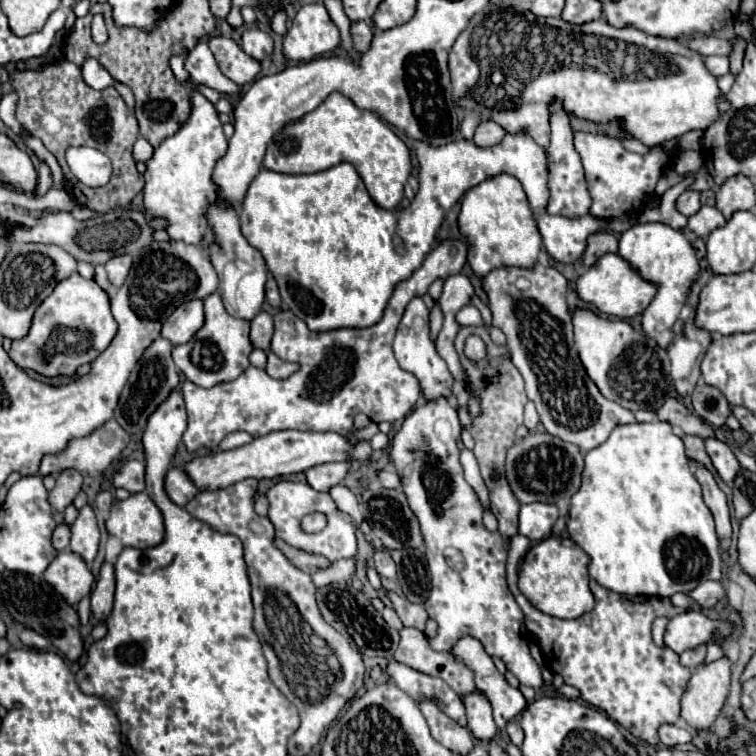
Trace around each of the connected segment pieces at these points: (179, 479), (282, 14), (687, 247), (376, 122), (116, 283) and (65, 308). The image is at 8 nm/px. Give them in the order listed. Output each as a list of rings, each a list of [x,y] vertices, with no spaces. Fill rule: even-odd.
[[[169,469],[165,479],[165,491],[173,503],[185,507],[187,501],[191,501],[199,493],[199,487],[187,477],[183,469]]]
[[[284,8],[276,9],[272,15],[271,28],[276,33],[286,33],[287,31],[287,13]]]
[[[637,223],[621,235],[617,253],[625,261],[629,261],[629,265],[633,269],[637,269],[645,281],[649,281],[657,287],[657,293],[655,293],[651,305],[641,315],[641,331],[645,337],[655,339],[659,347],[667,349],[679,337],[679,333],[675,333],[673,325],[679,321],[679,315],[687,301],[687,293],[689,293],[691,285],[699,279],[699,261],[695,257],[691,243],[685,239],[685,235],[681,231],[671,229],[669,225]]]
[[[331,93],[331,97],[327,97],[327,101],[323,101],[323,105],[319,105],[311,113],[303,115],[299,121],[285,125],[269,143],[265,159],[263,159],[263,167],[277,171],[277,173],[297,175],[297,173],[325,171],[325,169],[329,169],[341,161],[347,161],[357,169],[357,173],[361,175],[361,179],[363,179],[363,183],[371,195],[371,199],[379,207],[395,209],[399,205],[399,201],[403,199],[403,185],[411,173],[411,157],[409,157],[407,145],[375,113],[355,107],[355,103],[347,97],[343,97],[341,93]]]
[[[117,255],[105,263],[105,269],[107,269],[109,281],[113,283],[113,287],[121,287],[129,269],[131,269],[131,257],[129,255]]]
[[[73,273],[61,281],[53,293],[37,307],[27,337],[13,341],[9,357],[21,367],[31,369],[45,377],[75,375],[77,367],[91,363],[99,353],[107,349],[117,333],[117,323],[109,309],[107,293],[91,279],[83,279]]]

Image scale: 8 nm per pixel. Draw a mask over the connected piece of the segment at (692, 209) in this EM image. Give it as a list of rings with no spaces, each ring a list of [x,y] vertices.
[[[687,189],[683,195],[679,195],[679,199],[677,199],[677,203],[675,203],[677,211],[679,211],[681,215],[685,215],[685,217],[695,215],[695,213],[701,209],[701,201],[699,201],[699,197],[701,197],[701,191]]]

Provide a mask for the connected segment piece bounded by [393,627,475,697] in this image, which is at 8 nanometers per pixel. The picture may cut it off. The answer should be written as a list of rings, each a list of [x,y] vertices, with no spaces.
[[[401,629],[401,643],[393,657],[415,671],[443,679],[455,693],[459,693],[459,697],[475,691],[473,671],[467,669],[467,665],[463,665],[451,651],[433,651],[419,629]]]

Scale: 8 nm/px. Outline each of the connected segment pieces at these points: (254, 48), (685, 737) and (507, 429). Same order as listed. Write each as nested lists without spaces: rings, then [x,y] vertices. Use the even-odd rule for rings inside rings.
[[[251,27],[243,33],[241,47],[249,57],[253,57],[257,61],[263,61],[265,57],[269,57],[273,53],[273,39],[265,31],[261,31],[257,27]]]
[[[663,725],[659,729],[659,739],[661,739],[661,745],[675,747],[681,743],[689,743],[693,739],[693,735],[687,729],[679,729],[675,725]]]
[[[463,327],[455,339],[455,349],[461,357],[461,363],[465,367],[465,371],[469,373],[469,389],[481,397],[481,405],[483,405],[483,415],[473,419],[471,425],[471,435],[475,439],[475,447],[473,453],[477,457],[479,469],[481,469],[481,477],[489,489],[489,499],[491,499],[491,511],[499,521],[499,533],[503,537],[513,537],[517,535],[517,515],[519,515],[519,501],[515,499],[515,495],[509,489],[509,483],[503,475],[503,465],[505,465],[505,453],[507,449],[513,445],[515,441],[515,429],[523,423],[523,407],[527,403],[527,395],[523,389],[523,379],[521,373],[511,365],[509,359],[503,359],[503,355],[509,351],[507,347],[499,347],[491,341],[489,331],[485,327]],[[469,335],[479,335],[485,341],[487,347],[487,355],[483,361],[473,363],[473,367],[469,367],[469,359],[463,353],[465,347],[465,339]]]

